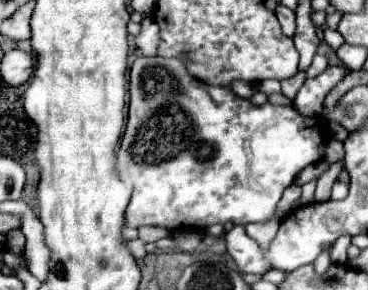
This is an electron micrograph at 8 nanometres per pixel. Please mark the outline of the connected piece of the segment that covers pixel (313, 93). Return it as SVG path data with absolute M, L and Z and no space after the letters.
M327 67L325 73L317 75L315 79L307 79L303 83L303 87L299 89L295 101L293 101L293 109L297 109L301 115L305 117L317 117L321 115L319 111L323 111L323 99L325 95L349 73L347 67Z

